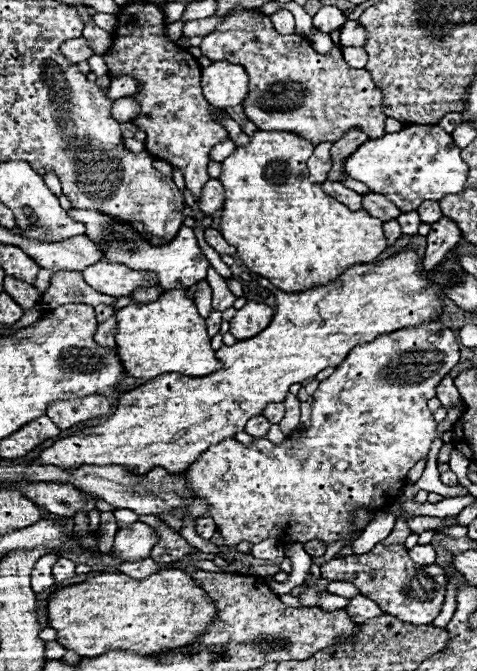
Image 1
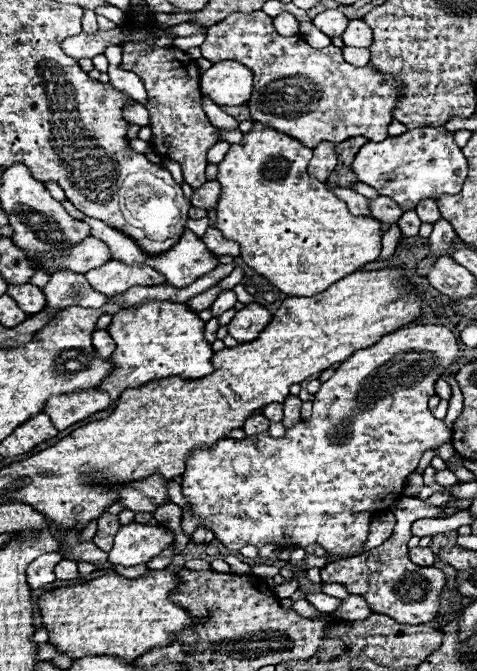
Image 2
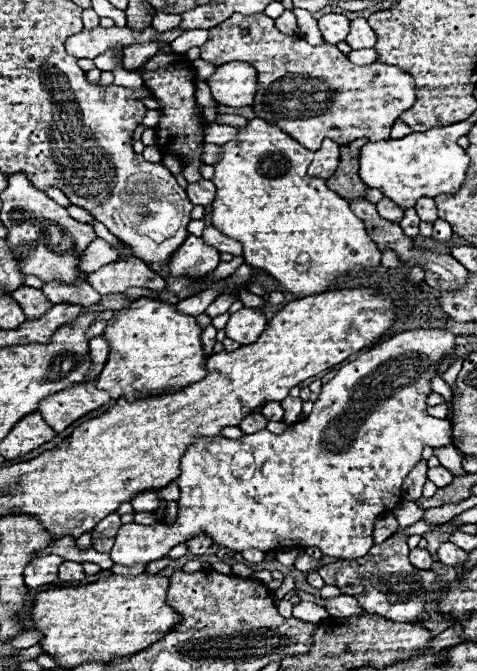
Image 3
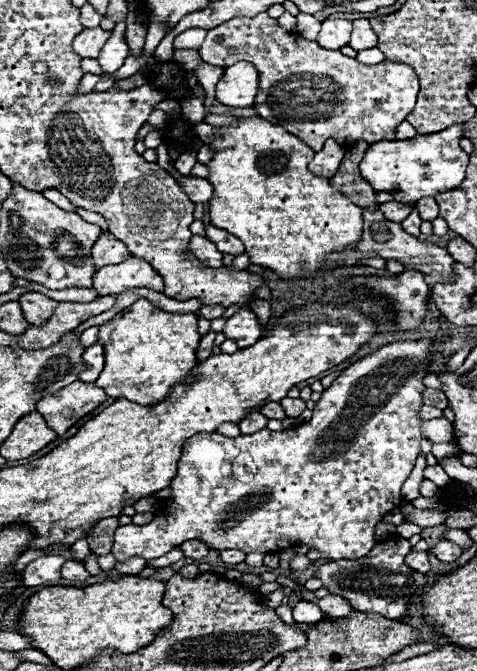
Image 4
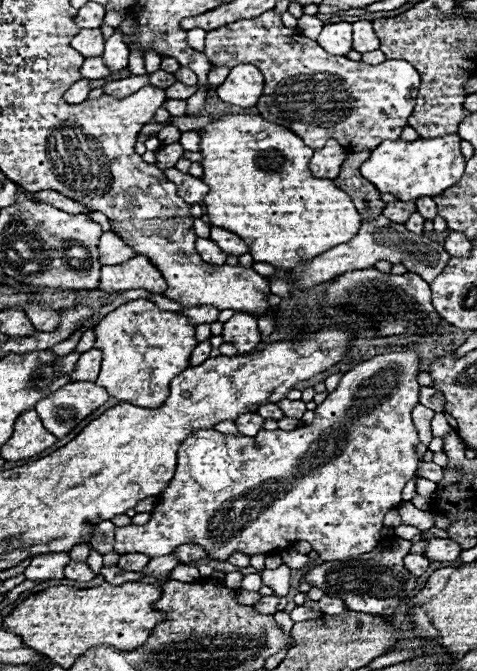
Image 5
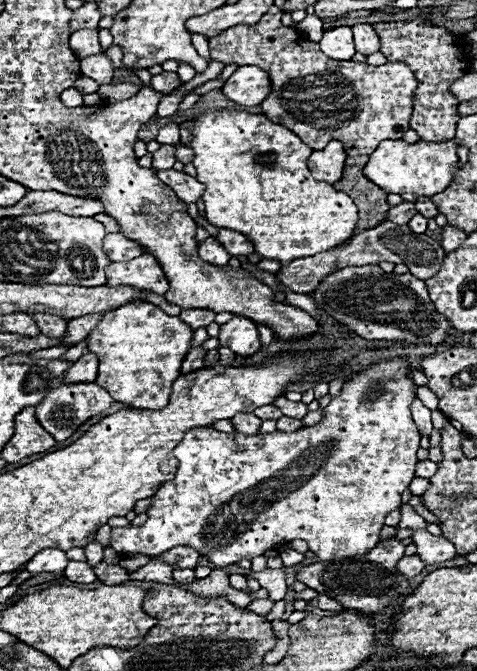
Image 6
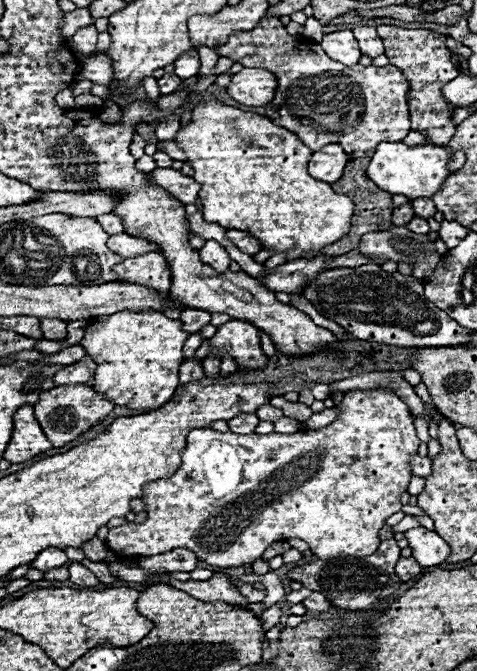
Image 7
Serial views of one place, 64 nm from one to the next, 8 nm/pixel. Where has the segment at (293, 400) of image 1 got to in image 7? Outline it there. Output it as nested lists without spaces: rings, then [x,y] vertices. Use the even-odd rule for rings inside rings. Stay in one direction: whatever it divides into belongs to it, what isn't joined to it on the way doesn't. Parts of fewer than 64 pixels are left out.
[[[274,396],[274,400],[270,400],[270,404],[282,408],[284,416],[294,418],[294,420],[298,420],[298,422],[308,420],[310,414],[312,414],[310,406],[306,406],[306,404],[302,404],[302,402],[288,402],[288,400],[284,400],[282,396]]]

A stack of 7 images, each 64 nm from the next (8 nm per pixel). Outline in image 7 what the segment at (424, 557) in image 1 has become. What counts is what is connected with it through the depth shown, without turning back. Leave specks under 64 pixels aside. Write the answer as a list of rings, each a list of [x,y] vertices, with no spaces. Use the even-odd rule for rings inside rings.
[[[412,556],[410,558],[400,558],[398,564],[396,564],[396,572],[406,582],[406,580],[412,580],[414,576],[418,576],[422,572],[422,566]]]

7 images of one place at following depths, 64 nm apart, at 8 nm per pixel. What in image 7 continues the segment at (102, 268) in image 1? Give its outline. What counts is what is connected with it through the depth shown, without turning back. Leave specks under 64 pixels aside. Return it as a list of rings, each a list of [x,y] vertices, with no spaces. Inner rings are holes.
[[[148,252],[142,256],[126,258],[120,264],[116,264],[112,272],[118,274],[118,282],[140,284],[146,288],[154,288],[158,292],[168,292],[172,284],[168,264],[164,256],[158,252]]]

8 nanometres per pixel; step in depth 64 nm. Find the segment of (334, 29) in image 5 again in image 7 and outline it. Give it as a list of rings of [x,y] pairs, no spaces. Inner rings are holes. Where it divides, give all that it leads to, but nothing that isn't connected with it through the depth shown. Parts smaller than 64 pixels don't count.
[[[338,30],[338,32],[324,34],[320,46],[332,60],[338,60],[342,64],[356,64],[360,58],[358,44],[354,40],[352,30]]]

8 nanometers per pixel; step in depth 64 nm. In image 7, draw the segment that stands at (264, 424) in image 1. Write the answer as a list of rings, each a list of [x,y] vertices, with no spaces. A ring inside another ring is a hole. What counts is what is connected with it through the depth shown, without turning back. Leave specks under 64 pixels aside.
[[[236,416],[234,420],[228,420],[230,430],[234,434],[254,434],[256,426],[258,426],[258,418],[256,416]]]

